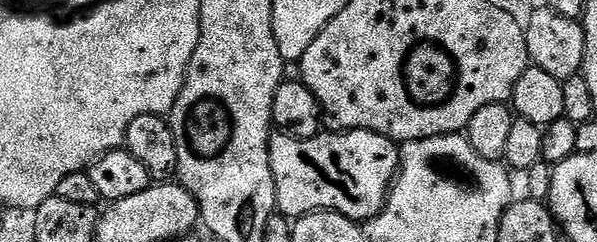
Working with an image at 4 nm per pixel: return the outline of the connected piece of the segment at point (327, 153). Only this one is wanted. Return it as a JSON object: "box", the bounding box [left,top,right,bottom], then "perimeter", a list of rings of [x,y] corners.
{"box":[271,131,400,221],"perimeter":[[[340,131],[320,133],[312,139],[294,139],[282,133],[271,137],[271,168],[275,182],[275,206],[278,214],[294,221],[314,211],[336,211],[356,221],[375,218],[387,204],[387,192],[391,190],[399,169],[400,144],[372,131]]]}

